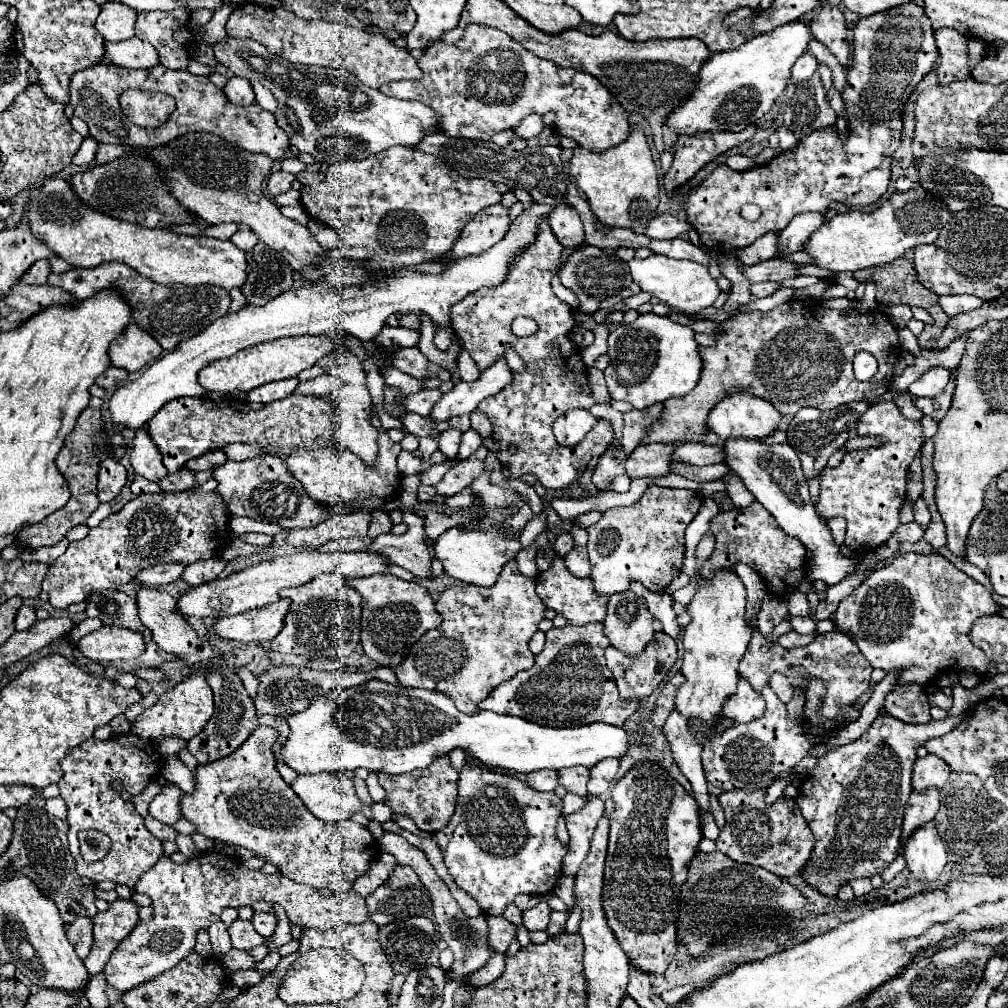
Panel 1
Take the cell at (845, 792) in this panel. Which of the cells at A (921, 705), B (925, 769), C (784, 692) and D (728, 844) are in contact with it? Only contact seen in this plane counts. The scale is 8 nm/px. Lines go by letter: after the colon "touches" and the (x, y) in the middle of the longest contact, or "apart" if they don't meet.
A: touches (903, 721)
B: touches (912, 774)
C: apart
D: touches (811, 832)

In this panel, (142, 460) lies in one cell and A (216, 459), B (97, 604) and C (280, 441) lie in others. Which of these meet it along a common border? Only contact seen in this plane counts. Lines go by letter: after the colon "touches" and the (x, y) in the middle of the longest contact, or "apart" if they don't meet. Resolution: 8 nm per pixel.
A: apart
B: apart
C: touches (157, 448)

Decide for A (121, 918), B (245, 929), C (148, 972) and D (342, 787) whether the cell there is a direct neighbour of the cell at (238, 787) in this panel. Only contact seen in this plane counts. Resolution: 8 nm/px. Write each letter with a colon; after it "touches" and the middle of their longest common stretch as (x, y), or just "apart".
A: apart
B: apart
C: touches (298, 882)
D: touches (311, 812)

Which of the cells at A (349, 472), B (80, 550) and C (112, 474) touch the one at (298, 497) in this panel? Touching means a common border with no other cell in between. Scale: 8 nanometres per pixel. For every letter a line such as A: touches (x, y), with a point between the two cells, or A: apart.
A: touches (303, 486)
B: touches (224, 503)
C: apart

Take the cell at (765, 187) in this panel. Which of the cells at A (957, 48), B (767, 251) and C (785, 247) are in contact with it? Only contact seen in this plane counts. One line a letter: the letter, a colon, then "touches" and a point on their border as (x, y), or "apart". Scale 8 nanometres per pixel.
A: touches (937, 48)
B: touches (757, 239)
C: touches (798, 214)

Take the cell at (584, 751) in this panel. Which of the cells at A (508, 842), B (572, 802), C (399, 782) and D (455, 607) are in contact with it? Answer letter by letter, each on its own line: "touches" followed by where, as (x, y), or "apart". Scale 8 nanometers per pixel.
A: touches (490, 767)
B: apart
C: touches (414, 768)
D: touches (443, 694)

